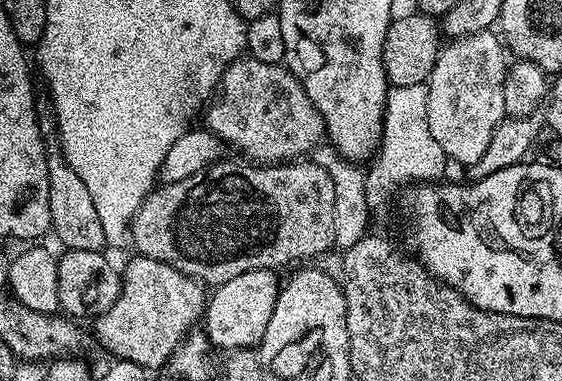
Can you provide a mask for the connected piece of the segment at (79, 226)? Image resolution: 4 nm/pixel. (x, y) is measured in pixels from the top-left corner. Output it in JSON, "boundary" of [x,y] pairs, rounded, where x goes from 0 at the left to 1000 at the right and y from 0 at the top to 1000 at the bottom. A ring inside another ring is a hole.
{"boundary":[[[84,257],[62,265],[62,294],[69,302],[69,339],[77,381],[84,388],[84,444],[87,446],[87,572],[94,619],[112,638],[114,654],[165,656],[183,661],[192,648],[187,604],[180,604],[180,570],[165,543],[165,517],[151,478],[130,449],[130,436],[116,425],[112,388],[105,381],[105,341],[98,333],[98,286]]]}

